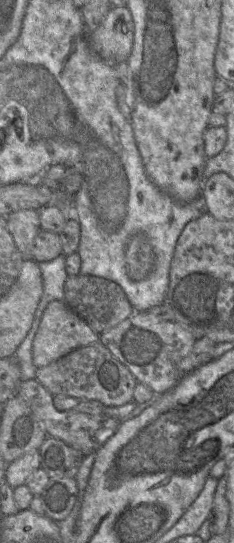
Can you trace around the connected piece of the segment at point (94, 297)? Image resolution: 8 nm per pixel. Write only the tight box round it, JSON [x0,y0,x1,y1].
[64,273,135,334]

